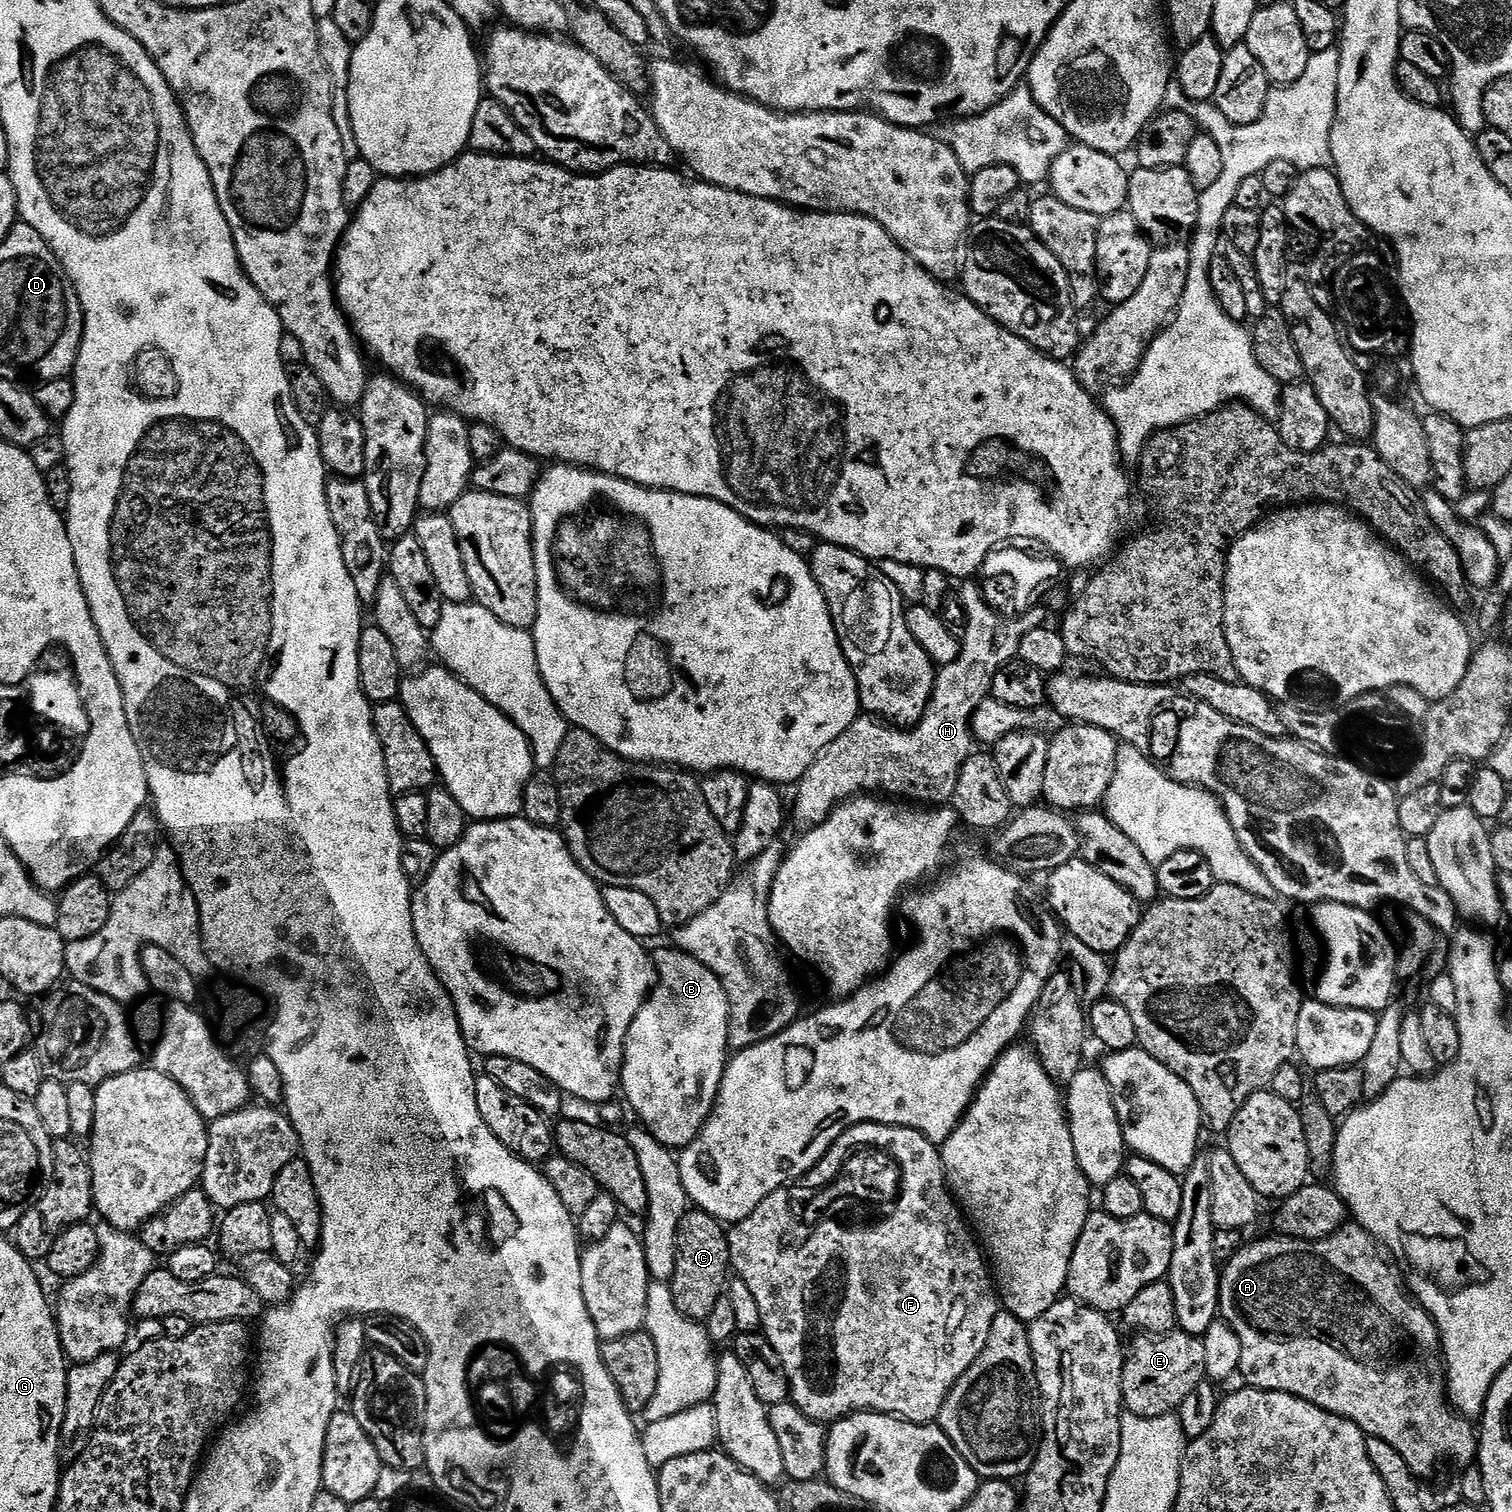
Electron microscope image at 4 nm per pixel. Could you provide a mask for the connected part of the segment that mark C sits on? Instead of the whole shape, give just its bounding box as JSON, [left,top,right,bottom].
[668,1208,732,1323]

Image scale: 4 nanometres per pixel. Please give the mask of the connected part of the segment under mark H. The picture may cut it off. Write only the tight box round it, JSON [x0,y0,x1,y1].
[795,582,1048,829]

